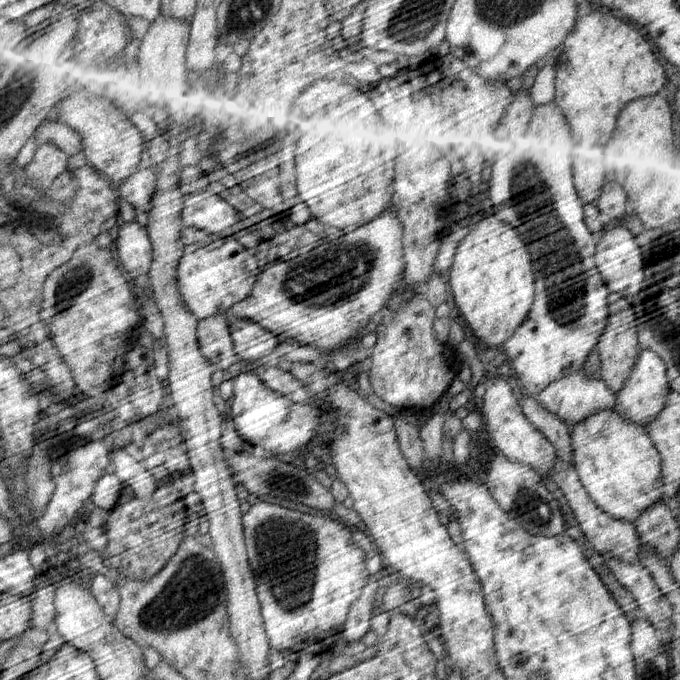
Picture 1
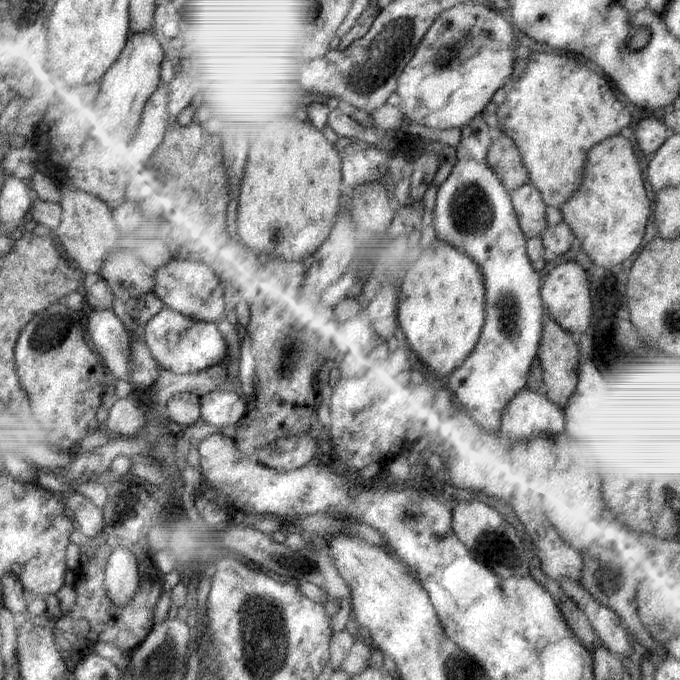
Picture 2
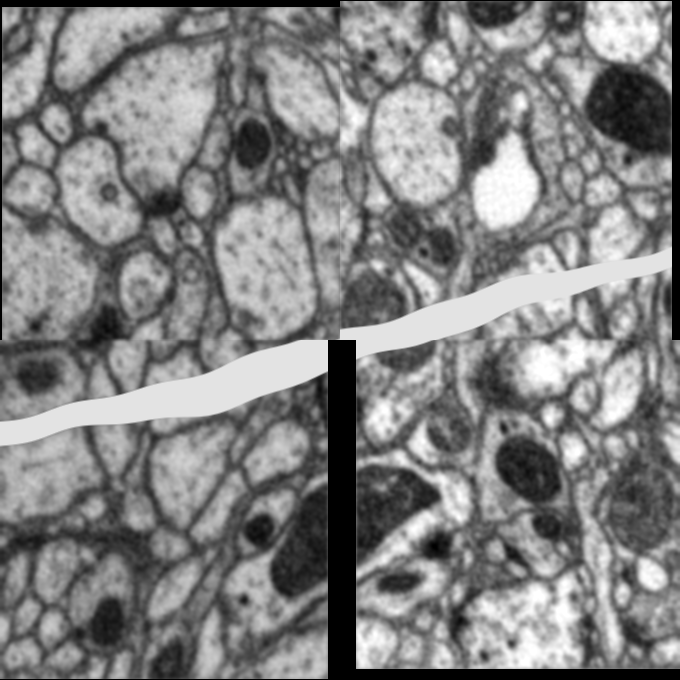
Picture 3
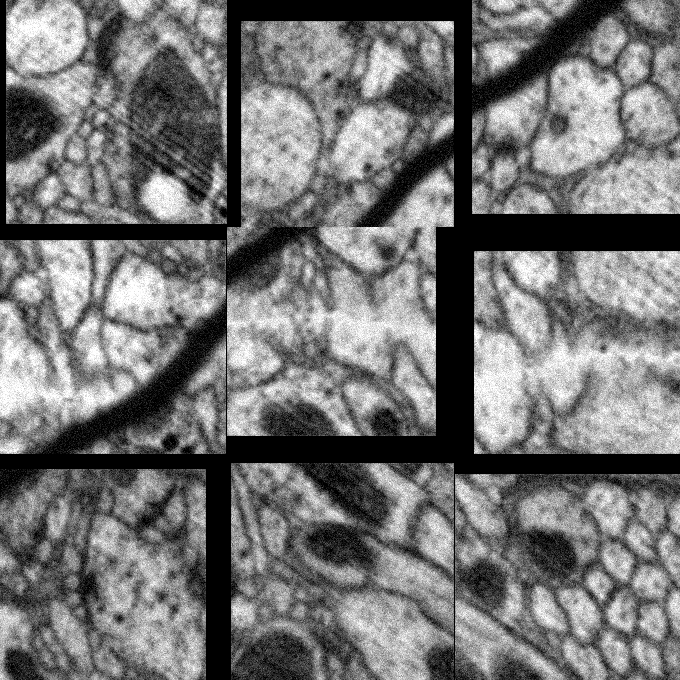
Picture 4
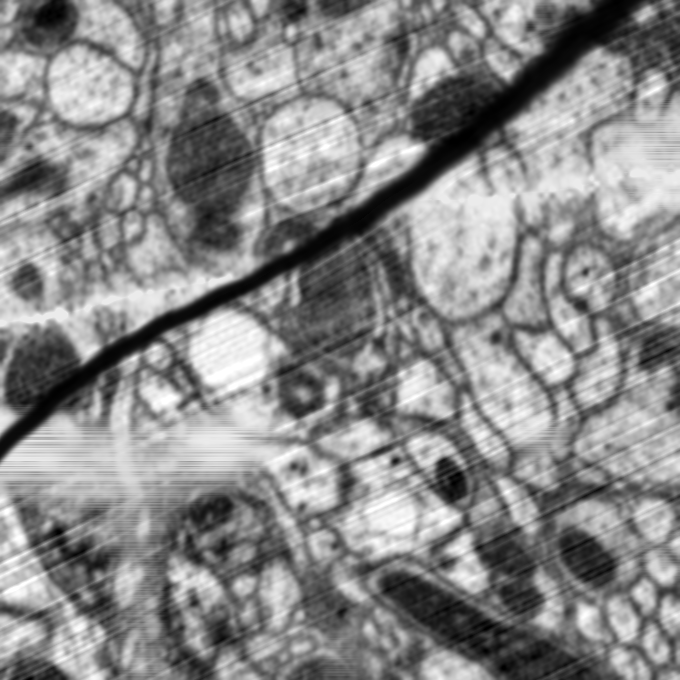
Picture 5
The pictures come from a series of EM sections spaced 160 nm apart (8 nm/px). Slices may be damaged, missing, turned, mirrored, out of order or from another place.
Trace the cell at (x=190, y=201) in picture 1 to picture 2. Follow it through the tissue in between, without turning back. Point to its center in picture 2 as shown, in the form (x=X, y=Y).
(x=184, y=287)

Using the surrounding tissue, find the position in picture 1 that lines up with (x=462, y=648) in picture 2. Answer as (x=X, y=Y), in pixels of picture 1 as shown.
(x=484, y=593)

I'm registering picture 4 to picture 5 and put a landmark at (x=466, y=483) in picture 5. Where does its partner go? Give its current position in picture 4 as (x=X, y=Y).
(x=391, y=420)

